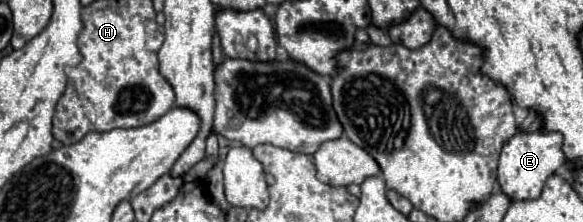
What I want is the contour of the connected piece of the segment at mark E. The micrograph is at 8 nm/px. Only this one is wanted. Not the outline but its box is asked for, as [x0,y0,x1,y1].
[497,129,563,201]

